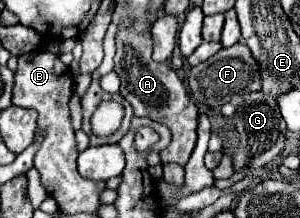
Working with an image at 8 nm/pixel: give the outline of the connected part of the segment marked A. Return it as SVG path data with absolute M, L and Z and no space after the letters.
M125 25L119 29L117 53L115 53L115 73L121 79L119 93L131 103L133 113L137 117L149 117L171 129L173 141L161 153L163 163L175 161L179 165L185 165L197 143L197 119L199 119L197 105L189 97L189 91L177 77L175 69L169 63L155 63L151 59L151 51L153 51L153 43L149 31L143 35L135 35Z

